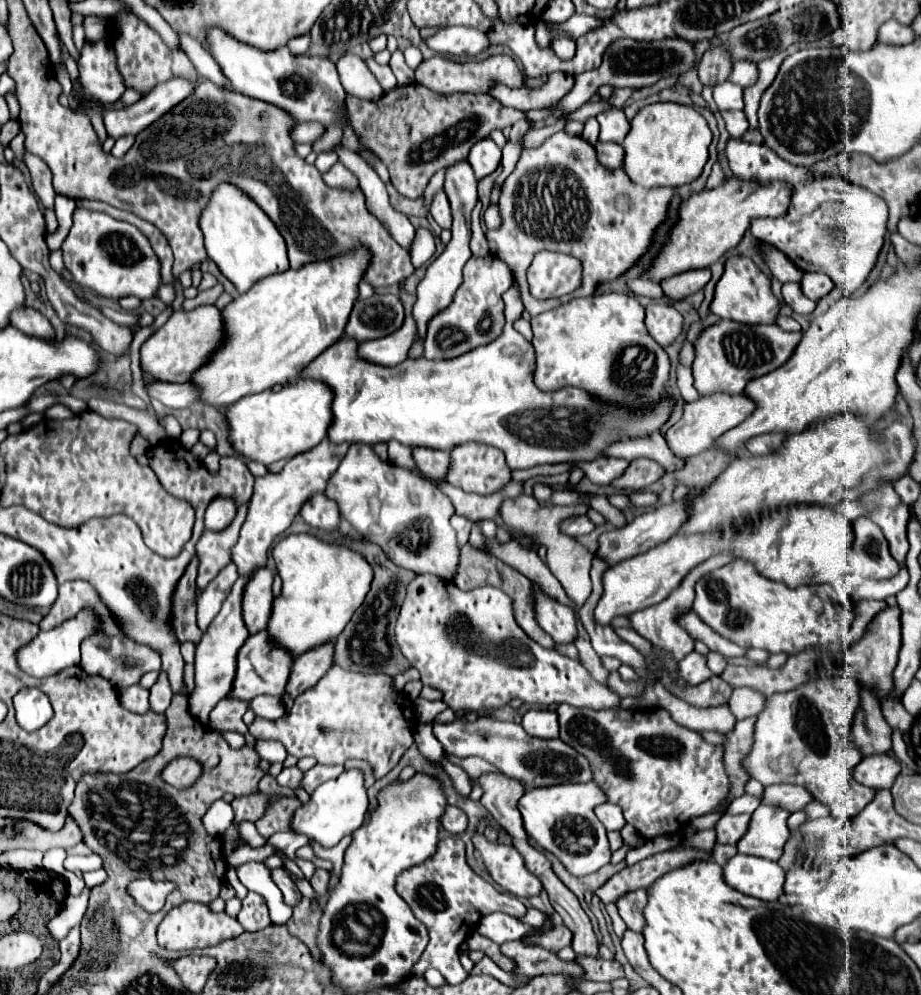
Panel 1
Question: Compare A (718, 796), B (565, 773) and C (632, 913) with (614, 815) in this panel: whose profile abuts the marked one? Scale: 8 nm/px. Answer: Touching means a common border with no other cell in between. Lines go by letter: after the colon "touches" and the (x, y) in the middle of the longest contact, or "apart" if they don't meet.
A: touches (620, 808)
B: apart
C: apart

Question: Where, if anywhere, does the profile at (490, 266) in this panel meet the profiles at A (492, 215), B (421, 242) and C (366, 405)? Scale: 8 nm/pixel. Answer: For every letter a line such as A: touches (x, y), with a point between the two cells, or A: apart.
A: apart
B: apart
C: touches (481, 344)

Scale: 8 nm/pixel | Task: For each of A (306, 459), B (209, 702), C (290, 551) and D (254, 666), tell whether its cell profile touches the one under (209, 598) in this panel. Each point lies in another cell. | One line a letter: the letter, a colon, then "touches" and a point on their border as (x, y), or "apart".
A: touches (236, 568)
B: touches (220, 607)
C: apart
D: apart

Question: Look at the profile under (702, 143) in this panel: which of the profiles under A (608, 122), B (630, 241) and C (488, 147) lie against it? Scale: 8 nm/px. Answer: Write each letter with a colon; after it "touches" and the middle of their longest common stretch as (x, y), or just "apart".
A: touches (627, 132)
B: touches (641, 184)
C: apart

